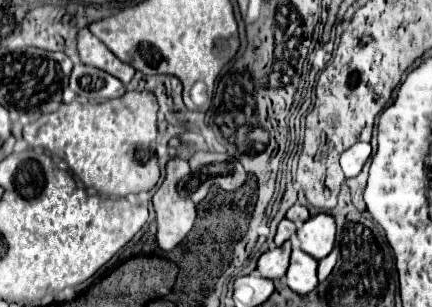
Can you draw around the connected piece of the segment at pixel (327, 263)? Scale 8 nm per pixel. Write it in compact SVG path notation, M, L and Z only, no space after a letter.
M334 250L332 254L328 254L326 258L320 260L320 266L318 266L318 278L320 280L328 278L328 274L332 272L332 268L336 266L336 260L338 260L338 250Z

